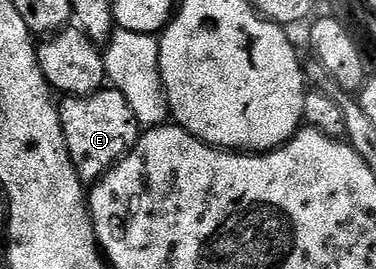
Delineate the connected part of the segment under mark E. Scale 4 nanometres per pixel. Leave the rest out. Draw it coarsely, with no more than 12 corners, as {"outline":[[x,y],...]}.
{"outline":[[101,87],[58,108],[66,147],[88,187],[142,132],[126,95]]}

